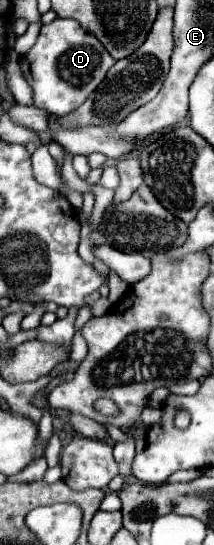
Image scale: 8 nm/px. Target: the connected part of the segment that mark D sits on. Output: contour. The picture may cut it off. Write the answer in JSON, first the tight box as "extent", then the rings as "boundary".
{"extent":[22,17,116,117],"boundary":[[[60,17],[50,25],[42,25],[36,43],[22,57],[24,75],[34,93],[34,105],[58,117],[78,109],[102,83],[114,63],[116,61],[104,49],[104,45],[92,33],[84,31],[78,21]]]}

